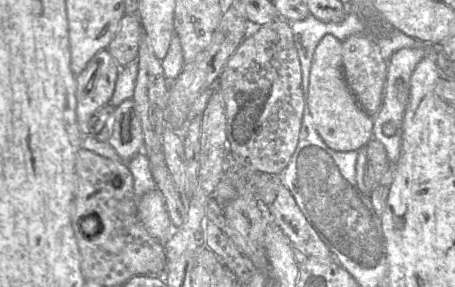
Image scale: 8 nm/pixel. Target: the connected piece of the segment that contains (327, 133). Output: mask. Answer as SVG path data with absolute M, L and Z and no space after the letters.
M326 34L315 49L309 76L309 106L317 132L335 151L358 151L373 138L373 118L359 105L343 72L342 42Z

